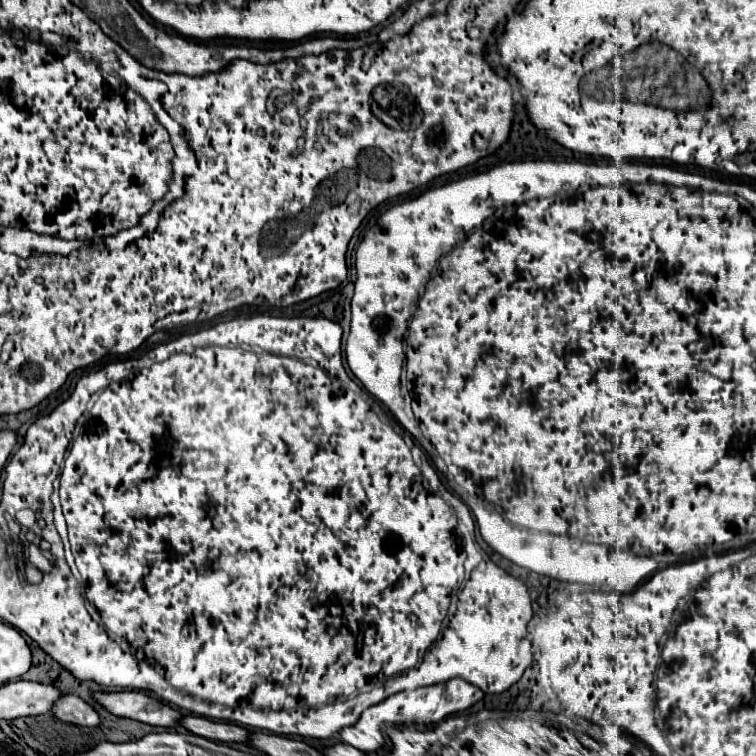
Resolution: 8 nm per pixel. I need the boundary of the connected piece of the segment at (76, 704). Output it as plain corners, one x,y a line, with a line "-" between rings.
63,695
57,703
59,705
55,705
53,715
57,715
57,719
61,721
83,727
97,727
101,723
101,715
97,713
97,709
77,695

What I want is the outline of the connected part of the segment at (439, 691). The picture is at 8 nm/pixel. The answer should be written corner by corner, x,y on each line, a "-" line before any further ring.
447,681
445,685
433,685
433,687
425,687
425,689
397,693
397,695
381,701
381,705
373,705
373,709
367,709
361,715
361,721
357,721
357,725
353,725
349,729
343,729
339,737
343,743
349,743
361,751
371,753
385,745
385,735
383,735
385,727
407,725
407,723
427,727
427,725
439,723
451,715
467,711
471,705
479,703
483,697
485,697
485,693
481,689
477,689
475,685
469,685
467,681

